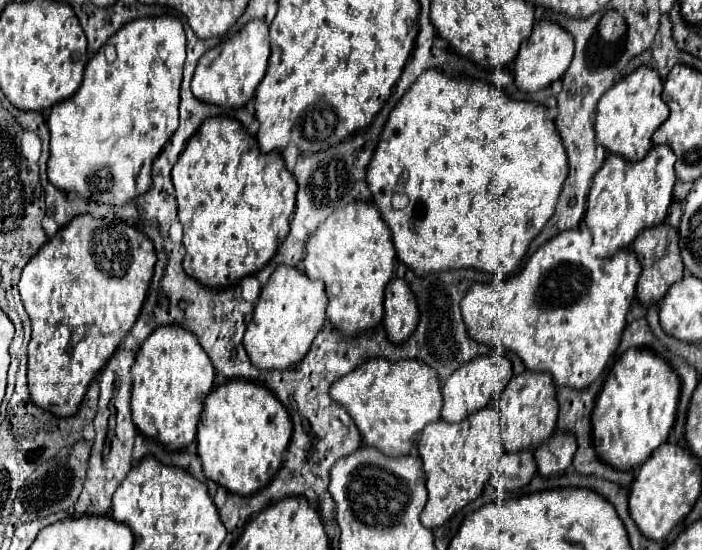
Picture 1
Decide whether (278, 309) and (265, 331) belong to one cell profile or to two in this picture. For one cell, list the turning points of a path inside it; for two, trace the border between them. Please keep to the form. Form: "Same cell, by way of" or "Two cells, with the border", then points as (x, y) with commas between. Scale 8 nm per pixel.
Same cell, by way of (266, 319)

